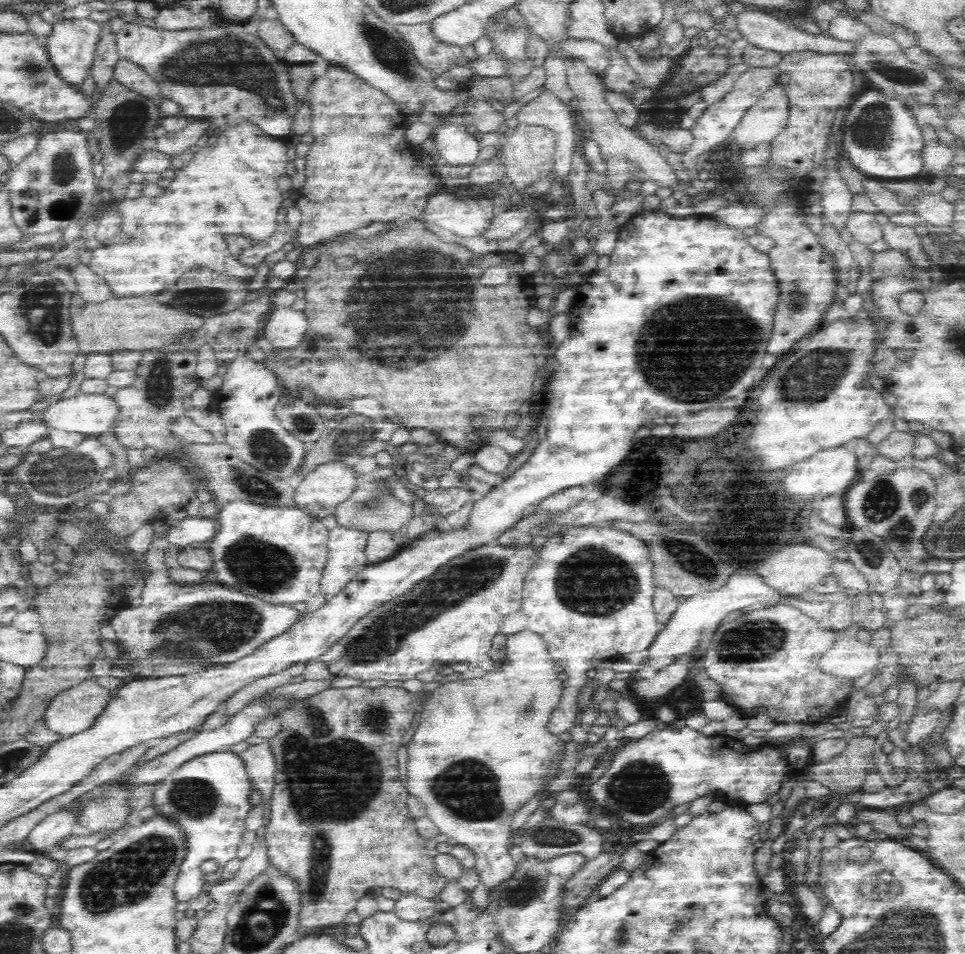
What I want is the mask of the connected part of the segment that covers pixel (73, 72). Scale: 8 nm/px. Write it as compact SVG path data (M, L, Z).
M88 18L86 20L65 19L60 24L54 24L54 33L45 45L48 52L48 63L56 71L58 79L68 87L80 90L84 80L88 78L97 45L108 24L108 21L101 23Z

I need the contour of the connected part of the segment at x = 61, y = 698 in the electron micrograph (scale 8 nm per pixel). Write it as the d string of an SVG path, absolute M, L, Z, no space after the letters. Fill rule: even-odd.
M92 678L59 692L48 703L42 722L46 728L68 738L88 730L104 712L114 692Z

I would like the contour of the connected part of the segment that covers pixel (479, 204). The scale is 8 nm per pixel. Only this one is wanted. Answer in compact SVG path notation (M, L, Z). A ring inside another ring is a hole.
M452 194L430 195L424 203L420 218L426 230L448 230L454 236L476 236L494 215L490 200L460 202Z

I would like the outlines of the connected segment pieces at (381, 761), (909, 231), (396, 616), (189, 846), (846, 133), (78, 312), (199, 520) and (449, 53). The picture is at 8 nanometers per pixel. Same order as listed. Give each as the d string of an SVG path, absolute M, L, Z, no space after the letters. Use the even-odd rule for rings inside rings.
M353 686L347 688L332 688L306 698L304 702L294 704L290 710L278 714L278 720L282 721L282 732L270 741L275 758L275 781L269 800L271 809L264 843L267 846L268 868L278 870L282 876L292 880L291 884L299 891L299 911L297 914L298 928L296 934L300 938L312 934L316 928L324 926L336 926L346 920L346 916L355 910L356 903L367 895L372 888L390 888L400 891L400 894L416 894L427 899L438 896L440 889L446 880L435 871L434 861L428 856L424 845L425 840L414 828L414 820L406 812L406 788L398 780L398 762L396 752L405 744L415 723L417 694L406 691L401 687L379 686L368 688Z
M876 212L874 217L881 226L883 237L888 241L889 248L898 248L906 251L912 259L916 259L924 269L928 268L928 256L921 245L920 236L914 225L901 226L894 224L887 213Z
M528 542L524 545L499 546L488 544L456 559L447 562L433 577L424 580L406 592L404 596L390 600L361 618L350 632L333 644L328 652L317 660L325 666L333 678L354 678L354 680L398 680L406 682L422 672L437 670L441 667L465 663L470 668L480 667L488 673L497 671L499 664L486 654L491 648L492 638L498 634L498 620L522 608L522 586L524 578L538 562L541 550Z
M230 750L216 751L193 758L177 768L176 772L164 780L155 782L152 805L156 811L156 816L172 823L181 832L185 848L184 858L180 863L175 884L178 902L189 903L192 898L196 898L202 892L207 892L214 884L222 882L223 866L237 857L237 847L242 844L242 836L246 832L246 819L253 809L252 803L250 803L252 789L252 781L248 776L241 755ZM208 860L216 862L219 869L212 873L204 872L202 864Z
M878 90L864 92L848 106L842 123L842 152L847 159L864 175L877 180L904 180L924 174L924 136L920 124L905 102L892 97L886 98Z
M73 293L69 302L70 329L74 334L80 354L107 354L122 350L144 352L151 348L167 345L169 341L184 332L186 328L198 328L205 319L194 318L192 314L176 312L162 304L154 304L152 298L130 298L112 296L106 302L86 302L78 293Z
M195 514L189 515L180 524L172 527L169 531L169 540L171 544L176 544L181 549L190 547L190 544L197 542L212 542L219 534L219 523L216 519L207 517L198 517Z
M429 24L397 25L396 28L404 41L410 44L417 60L437 76L450 66L465 66L468 62L459 47L438 43Z

